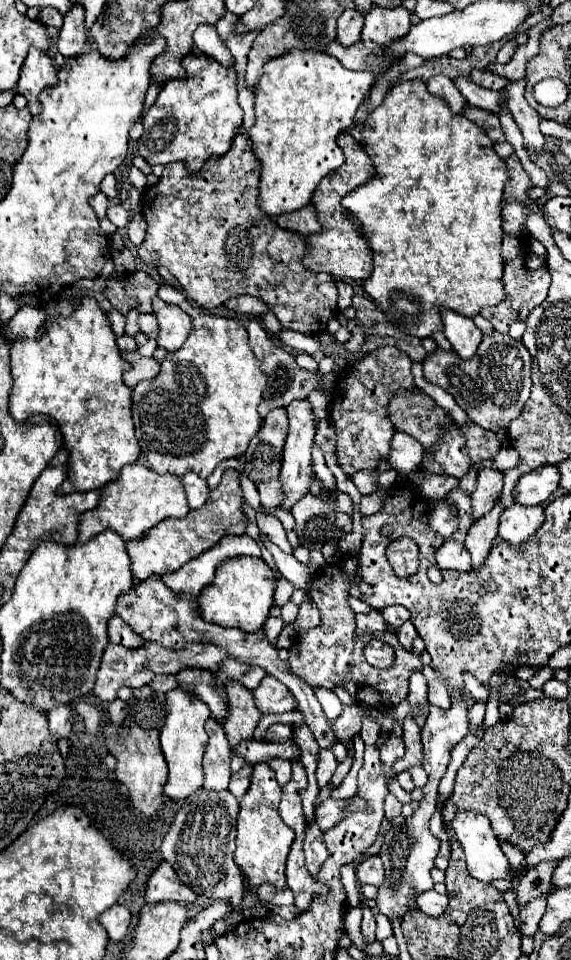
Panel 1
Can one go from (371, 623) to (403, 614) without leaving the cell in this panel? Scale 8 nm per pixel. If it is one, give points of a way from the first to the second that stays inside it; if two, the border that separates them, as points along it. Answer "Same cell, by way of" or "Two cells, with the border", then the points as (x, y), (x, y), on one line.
Two cells, with the border (381, 611), (383, 619), (386, 620), (389, 627), (399, 628)

